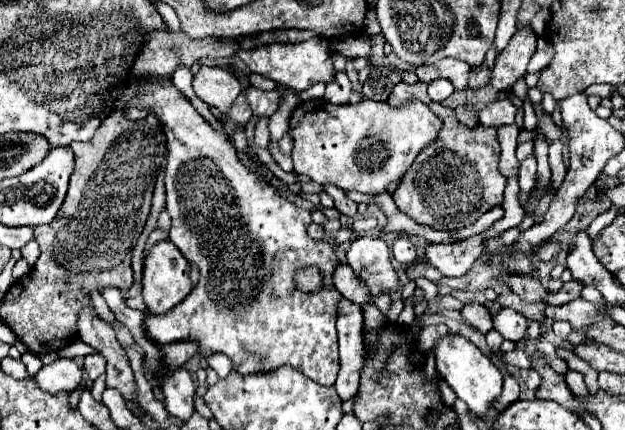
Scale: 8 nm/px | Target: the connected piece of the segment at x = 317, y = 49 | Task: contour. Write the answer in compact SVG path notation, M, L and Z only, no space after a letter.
M312 38L300 44L266 44L252 50L238 50L238 58L250 68L250 72L260 74L264 78L274 80L280 86L288 86L292 90L306 90L316 82L330 82L334 78L334 66L330 58L330 48L326 38Z

